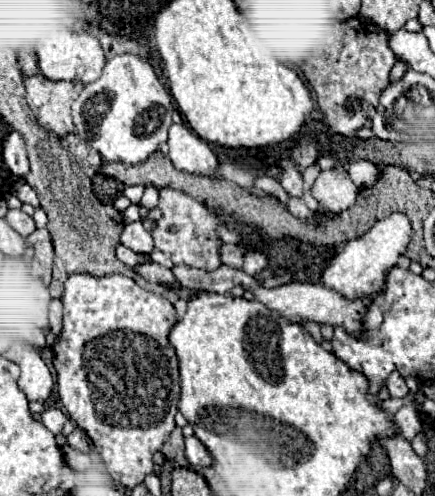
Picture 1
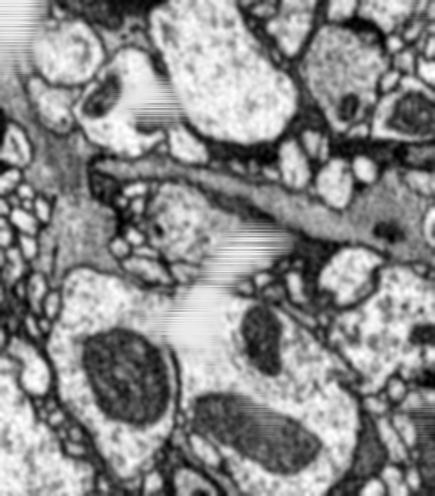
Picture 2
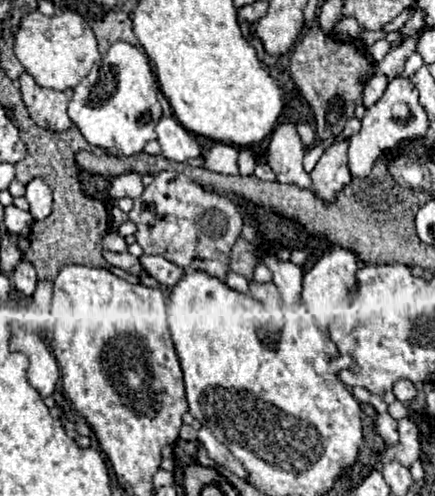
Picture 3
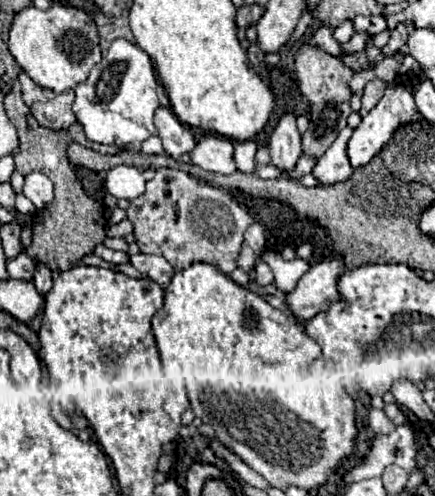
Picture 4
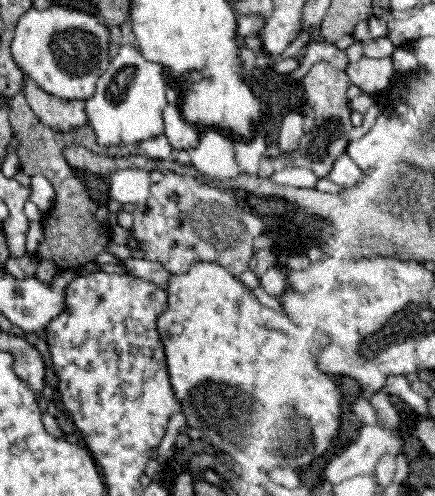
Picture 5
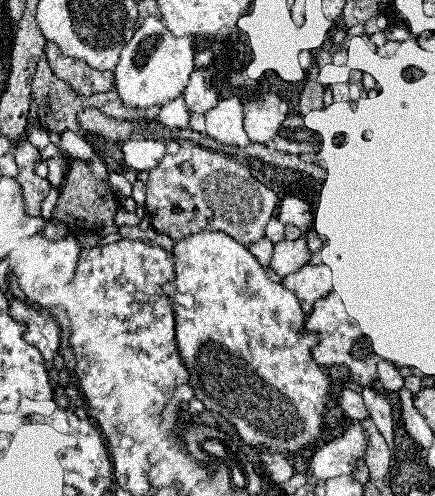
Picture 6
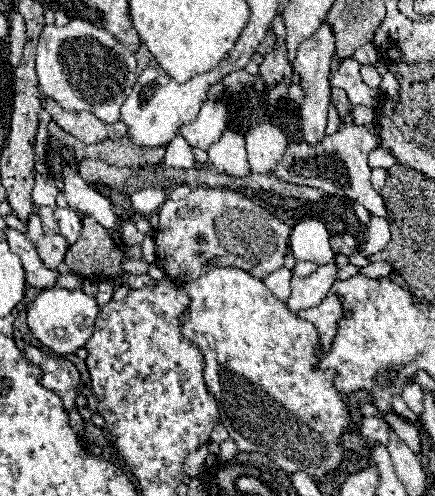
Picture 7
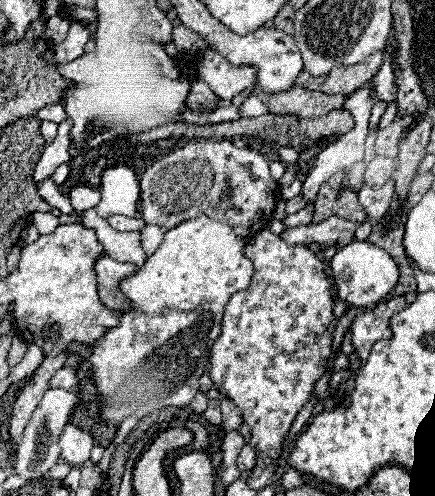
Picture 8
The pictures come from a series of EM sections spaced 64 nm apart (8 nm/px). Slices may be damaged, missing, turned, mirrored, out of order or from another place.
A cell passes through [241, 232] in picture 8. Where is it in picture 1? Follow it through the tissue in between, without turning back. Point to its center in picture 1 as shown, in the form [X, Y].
[186, 234]

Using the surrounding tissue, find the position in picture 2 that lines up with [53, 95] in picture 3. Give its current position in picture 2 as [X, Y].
[61, 94]

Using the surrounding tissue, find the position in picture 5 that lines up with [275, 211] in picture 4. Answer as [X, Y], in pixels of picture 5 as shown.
[280, 217]

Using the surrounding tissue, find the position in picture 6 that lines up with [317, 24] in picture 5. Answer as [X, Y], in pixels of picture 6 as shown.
[342, 5]

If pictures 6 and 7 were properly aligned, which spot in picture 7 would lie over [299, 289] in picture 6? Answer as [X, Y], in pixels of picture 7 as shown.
[321, 323]

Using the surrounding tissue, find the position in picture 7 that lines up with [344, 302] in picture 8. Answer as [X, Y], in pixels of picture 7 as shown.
[83, 347]

